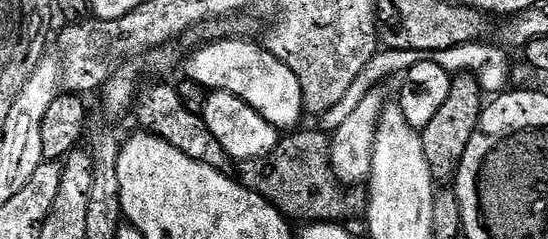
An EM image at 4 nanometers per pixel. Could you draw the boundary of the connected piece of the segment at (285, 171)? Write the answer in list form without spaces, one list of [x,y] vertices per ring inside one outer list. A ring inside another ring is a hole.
[[[305,130],[302,134],[293,134],[290,133],[288,136],[290,138],[285,138],[282,142],[278,141],[276,145],[274,145],[273,151],[267,155],[264,159],[263,165],[265,167],[261,170],[262,163],[257,160],[249,160],[244,163],[245,166],[245,178],[243,177],[244,185],[248,186],[250,190],[261,195],[262,198],[266,198],[268,202],[273,203],[274,206],[277,207],[278,210],[281,211],[282,214],[288,216],[290,219],[293,218],[305,218],[304,220],[337,220],[340,219],[341,210],[337,207],[337,201],[340,200],[341,194],[337,191],[338,183],[335,181],[334,170],[330,163],[330,139],[328,137],[323,136],[321,134],[316,134],[313,130]]]

